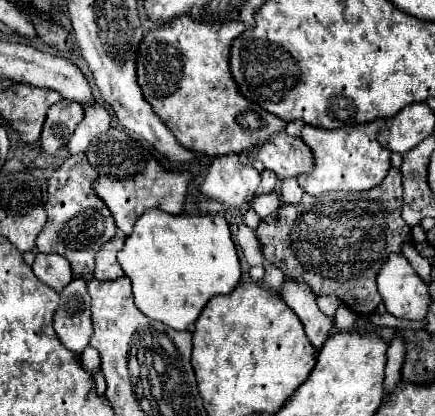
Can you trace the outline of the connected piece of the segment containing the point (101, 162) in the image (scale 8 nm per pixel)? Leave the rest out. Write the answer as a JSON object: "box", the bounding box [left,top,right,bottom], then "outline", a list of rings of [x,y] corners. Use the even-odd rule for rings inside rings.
{"box":[87,127,193,235],"outline":[[[111,127],[107,133],[93,139],[91,147],[87,149],[87,159],[99,173],[99,179],[95,181],[95,191],[101,195],[101,199],[107,203],[109,211],[113,213],[115,225],[125,233],[131,235],[135,221],[139,215],[143,215],[147,209],[161,209],[171,215],[179,215],[185,209],[187,199],[187,187],[193,179],[189,171],[171,171],[165,169],[159,159],[153,157],[145,147],[139,145],[133,137],[129,137],[125,131],[119,131]]]}

